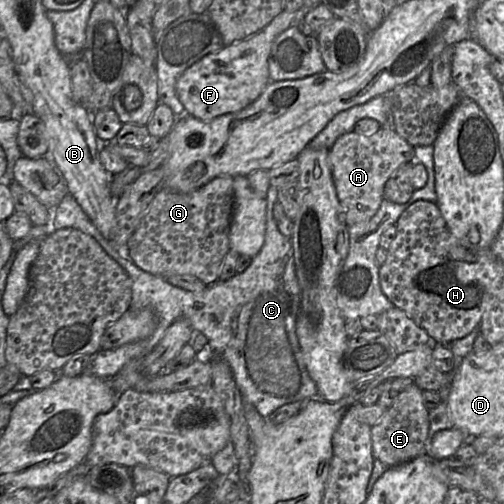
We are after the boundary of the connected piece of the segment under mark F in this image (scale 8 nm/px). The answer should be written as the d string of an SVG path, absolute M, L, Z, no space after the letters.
M283 10L258 33L206 55L186 69L176 83L185 114L208 122L220 115L241 111L254 102L271 81L268 59L272 44L295 19L296 12Z

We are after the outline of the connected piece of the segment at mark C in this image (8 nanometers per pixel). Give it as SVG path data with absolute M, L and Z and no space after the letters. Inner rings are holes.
M269 185L266 201L264 244L251 264L228 280L218 280L202 291L193 292L139 268L127 255L127 246L118 248L105 239L75 198L71 194L65 195L51 215L53 230L75 228L93 237L130 277L130 308L150 308L156 315L156 327L151 336L117 348L99 350L90 367L83 373L91 373L99 378L114 377L129 361L143 359L175 320L185 318L194 330L206 336L213 355L229 365L243 401L252 404L261 416L268 417L287 403L319 398L316 383L306 369L296 336L301 289L295 271L291 239L279 231L273 217L273 205L278 201L276 186Z

